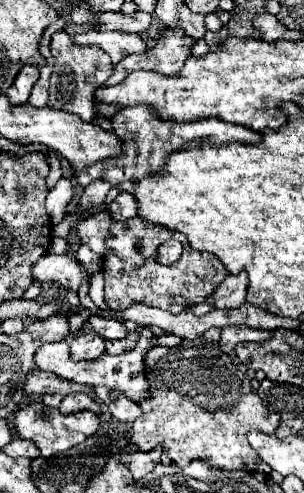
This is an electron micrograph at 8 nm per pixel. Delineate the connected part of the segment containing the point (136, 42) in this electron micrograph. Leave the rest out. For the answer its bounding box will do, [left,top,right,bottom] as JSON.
[72,31,146,65]

